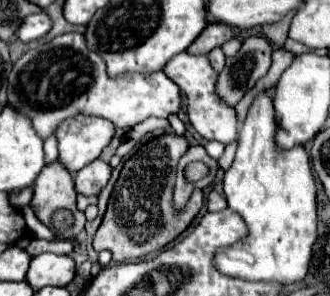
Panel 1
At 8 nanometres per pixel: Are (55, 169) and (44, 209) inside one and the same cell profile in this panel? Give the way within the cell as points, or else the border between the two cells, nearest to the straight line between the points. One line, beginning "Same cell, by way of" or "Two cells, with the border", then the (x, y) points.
Same cell, by way of (52, 190)

